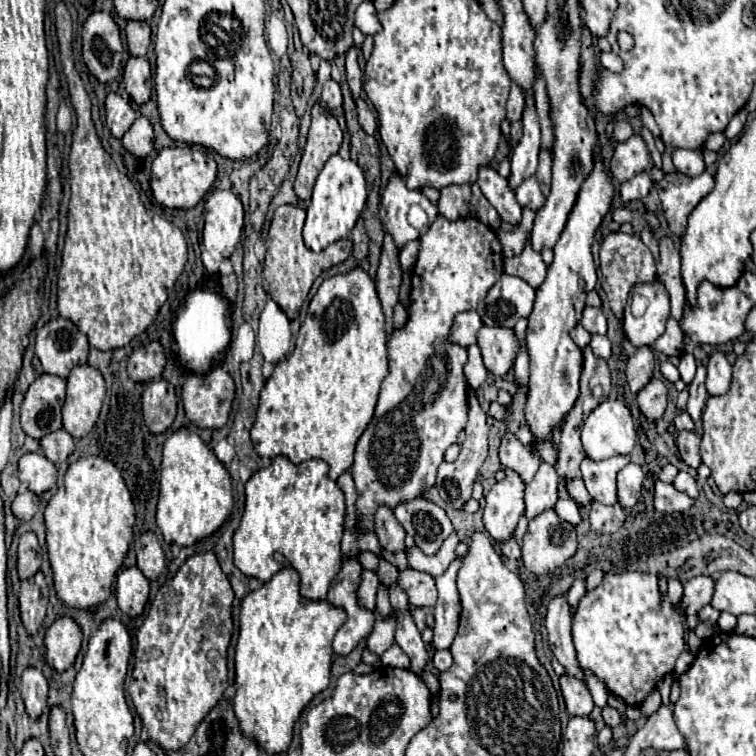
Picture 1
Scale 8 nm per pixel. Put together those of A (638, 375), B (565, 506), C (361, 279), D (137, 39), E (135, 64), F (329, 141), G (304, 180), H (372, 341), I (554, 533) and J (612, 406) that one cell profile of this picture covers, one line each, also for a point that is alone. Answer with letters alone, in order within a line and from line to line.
A
B
C H
D
E
F G
I
J

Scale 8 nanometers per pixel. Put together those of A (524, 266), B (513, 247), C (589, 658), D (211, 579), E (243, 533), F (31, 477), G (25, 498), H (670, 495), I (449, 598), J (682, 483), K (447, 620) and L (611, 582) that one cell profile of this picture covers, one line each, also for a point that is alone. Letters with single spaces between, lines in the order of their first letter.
A
B
C L
D
E
F
G
H
I K
J

